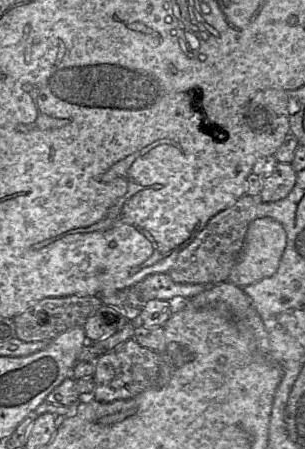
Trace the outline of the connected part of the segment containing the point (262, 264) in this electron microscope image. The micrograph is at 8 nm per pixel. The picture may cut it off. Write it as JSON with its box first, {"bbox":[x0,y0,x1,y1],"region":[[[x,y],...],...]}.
{"bbox":[228,217,287,287],"region":[[[270,217],[250,222],[243,249],[233,266],[228,282],[246,287],[272,276],[278,269],[287,236],[282,225]]]}

